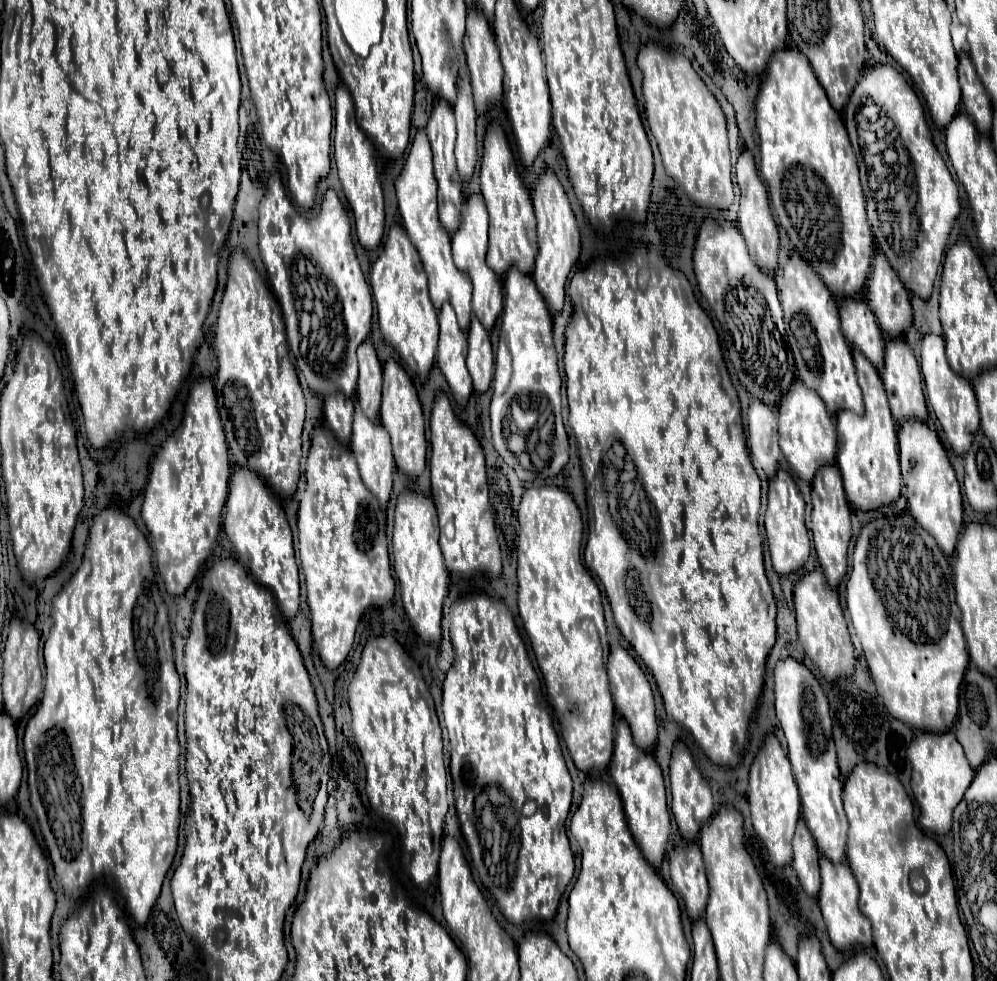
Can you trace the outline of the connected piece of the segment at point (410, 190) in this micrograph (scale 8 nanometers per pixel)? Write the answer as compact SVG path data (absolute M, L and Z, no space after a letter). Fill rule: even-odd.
M418 131L410 149L410 155L402 167L402 173L396 179L396 195L398 203L402 201L402 219L404 229L410 235L412 243L416 245L426 275L428 275L428 287L430 287L430 299L436 309L442 307L442 303L450 303L458 315L460 327L466 331L470 325L472 315L472 281L460 273L452 261L452 247L450 247L450 233L440 225L438 219L438 201L436 201L436 179L434 179L434 167L432 167L432 147L428 141L426 131Z

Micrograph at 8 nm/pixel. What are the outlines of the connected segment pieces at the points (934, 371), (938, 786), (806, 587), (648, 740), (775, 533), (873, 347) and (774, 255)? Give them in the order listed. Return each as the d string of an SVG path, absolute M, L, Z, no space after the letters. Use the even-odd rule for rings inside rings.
M934 333L924 335L924 339L922 339L922 375L924 375L924 381L926 381L928 401L934 409L934 413L936 413L938 421L944 427L944 433L946 433L950 447L954 449L954 453L964 455L968 451L968 447L972 445L972 437L974 437L974 433L980 425L980 413L978 413L978 407L976 407L974 389L968 383L968 379L954 373L952 367L948 365L942 335L934 335Z
M916 731L916 737L908 747L908 757L912 761L914 797L922 811L920 823L924 829L936 835L946 835L952 829L952 813L974 779L974 769L970 767L962 751L962 745L956 741L956 735L952 731L944 733Z
M816 567L806 573L794 587L794 607L798 621L798 637L806 651L806 655L816 663L822 677L828 681L836 681L840 677L854 673L854 647L850 641L850 633L846 627L846 619L840 607L838 591L832 589L824 577L824 571Z
M614 645L610 649L608 677L610 677L610 691L614 697L616 709L628 721L632 735L634 735L634 743L640 749L652 749L656 735L658 735L658 723L656 723L656 715L654 715L654 693L652 693L646 673L640 669L636 659L622 645Z
M778 469L776 475L770 479L768 509L766 509L766 517L764 517L764 529L766 529L766 537L768 537L772 565L778 575L794 573L810 557L810 539L808 539L806 523L804 523L804 507L806 505L804 505L802 493L796 487L792 475L784 469Z
M860 299L842 303L840 321L846 341L860 349L874 367L880 367L884 363L884 335L866 301Z
M742 149L740 157L738 157L738 163L736 163L736 183L740 187L738 229L742 231L742 235L744 235L746 243L748 243L748 251L750 251L752 259L760 265L760 269L774 271L776 269L776 263L778 263L778 249L780 249L778 227L776 227L776 221L772 217L768 191L766 191L762 179L758 177L756 163L754 163L754 155L748 149Z

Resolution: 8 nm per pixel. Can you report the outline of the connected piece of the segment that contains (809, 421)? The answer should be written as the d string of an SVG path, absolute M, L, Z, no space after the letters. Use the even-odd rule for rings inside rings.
M796 379L788 393L780 399L778 405L780 413L780 449L790 463L790 467L798 473L800 479L810 481L818 467L834 463L836 459L836 425L830 417L824 401L820 401L820 395L814 389L808 389L804 381Z

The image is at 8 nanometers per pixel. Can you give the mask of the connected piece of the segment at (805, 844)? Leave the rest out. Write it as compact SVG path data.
M798 819L796 833L792 839L794 857L792 865L800 879L800 885L808 895L818 895L820 891L820 869L818 869L818 849L816 841L812 841L812 833L808 833L808 827L804 825L804 819Z

